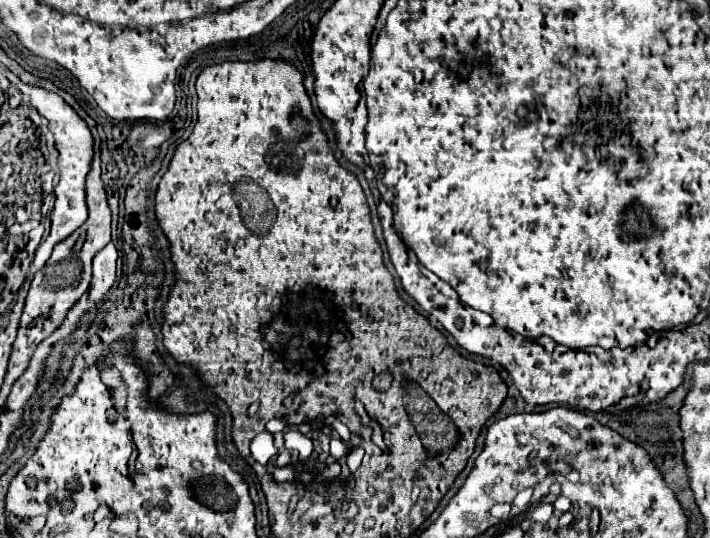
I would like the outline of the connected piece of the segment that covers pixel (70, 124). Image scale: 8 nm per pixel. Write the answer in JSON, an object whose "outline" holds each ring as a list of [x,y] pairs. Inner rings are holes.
{"outline":[[[22,85],[18,87],[24,95],[30,97],[32,107],[48,119],[48,129],[54,133],[54,147],[58,151],[58,171],[60,171],[60,181],[54,187],[54,195],[56,195],[56,203],[54,209],[48,215],[50,219],[50,233],[44,241],[50,241],[52,247],[60,241],[64,241],[68,235],[72,235],[84,221],[88,218],[88,208],[86,205],[86,193],[84,191],[86,175],[90,170],[90,159],[93,158],[94,139],[91,131],[76,111],[64,103],[62,97],[58,97],[56,93],[50,93],[46,89],[40,87],[30,87],[30,85]]]}

